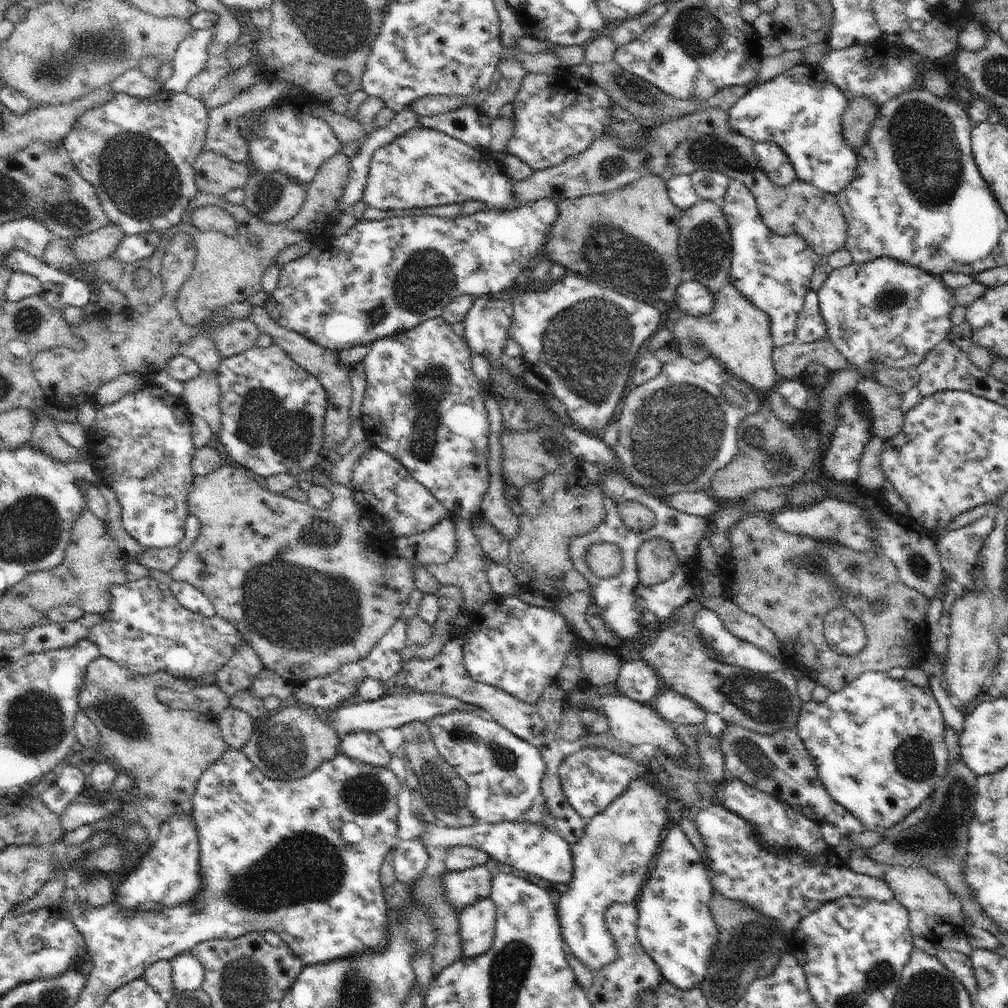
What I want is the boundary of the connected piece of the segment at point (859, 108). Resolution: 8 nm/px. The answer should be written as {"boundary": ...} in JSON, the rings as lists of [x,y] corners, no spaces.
{"boundary":[[[860,96],[849,102],[842,115],[842,130],[846,144],[858,153],[858,150],[866,144],[868,132],[872,128],[872,122],[876,120],[879,108],[870,102],[868,98]]]}

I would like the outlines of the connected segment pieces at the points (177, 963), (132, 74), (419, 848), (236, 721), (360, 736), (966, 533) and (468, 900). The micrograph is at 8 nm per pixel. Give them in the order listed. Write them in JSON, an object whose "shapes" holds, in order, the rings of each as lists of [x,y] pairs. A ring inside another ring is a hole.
{"shapes":[[[[183,952],[180,956],[176,958],[171,958],[170,960],[170,973],[173,980],[174,991],[172,995],[176,993],[193,992],[201,988],[202,983],[204,982],[204,966],[198,958],[188,954],[188,952]]],[[[126,69],[126,72],[112,80],[107,87],[114,94],[126,93],[138,98],[150,98],[156,96],[163,85],[146,76],[140,69]]],[[[419,839],[398,840],[392,853],[396,878],[408,886],[413,885],[424,874],[430,859],[426,846]]],[[[231,705],[226,707],[216,719],[220,727],[220,736],[229,748],[236,749],[241,749],[245,742],[248,742],[257,723],[246,712]]],[[[352,731],[342,739],[338,748],[340,753],[346,754],[352,760],[362,764],[388,768],[390,754],[376,734],[368,731]]],[[[982,517],[966,526],[950,530],[937,542],[943,572],[968,590],[974,589],[978,552],[994,528],[994,519]]],[[[485,865],[469,868],[462,872],[448,872],[442,876],[446,902],[460,913],[462,908],[476,904],[478,900],[490,896],[492,874]]]]}

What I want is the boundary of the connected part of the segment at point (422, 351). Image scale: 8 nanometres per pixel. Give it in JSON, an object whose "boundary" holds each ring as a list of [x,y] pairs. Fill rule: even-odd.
{"boundary":[[[442,317],[431,318],[410,330],[373,342],[361,362],[366,374],[361,419],[368,441],[398,460],[444,508],[454,512],[455,519],[472,521],[477,518],[482,497],[490,486],[490,420],[484,400],[480,398],[480,382],[474,376],[466,339],[455,334],[451,324]]]}

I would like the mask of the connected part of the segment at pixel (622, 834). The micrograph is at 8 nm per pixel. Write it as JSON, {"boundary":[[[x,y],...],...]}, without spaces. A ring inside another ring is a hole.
{"boundary":[[[659,769],[659,777],[661,777],[660,781],[657,782],[648,782],[646,780],[646,776],[650,776],[650,773],[644,774],[644,776],[640,776],[640,778],[636,778],[636,780],[632,780],[630,784],[628,784],[628,789],[624,794],[620,794],[614,802],[604,812],[600,814],[596,814],[596,816],[591,817],[591,821],[586,825],[584,834],[582,838],[572,846],[572,862],[574,862],[574,878],[570,880],[570,884],[568,885],[568,890],[560,896],[560,902],[557,905],[557,912],[559,917],[559,923],[561,926],[561,933],[564,937],[565,944],[568,944],[570,951],[573,956],[578,958],[578,961],[581,964],[584,964],[586,968],[590,970],[602,970],[604,966],[608,966],[608,964],[614,964],[616,962],[616,958],[618,958],[618,946],[614,944],[616,940],[612,938],[612,934],[608,932],[608,927],[606,926],[606,918],[607,911],[613,904],[630,904],[637,900],[640,897],[640,892],[643,890],[643,885],[646,883],[648,879],[648,873],[651,871],[650,860],[656,854],[656,849],[658,848],[660,842],[660,834],[662,834],[662,830],[666,828],[666,824],[668,822],[667,816],[667,805],[668,805],[668,797],[672,794],[671,786],[669,785],[669,781],[665,775],[662,774],[662,771]]]}

